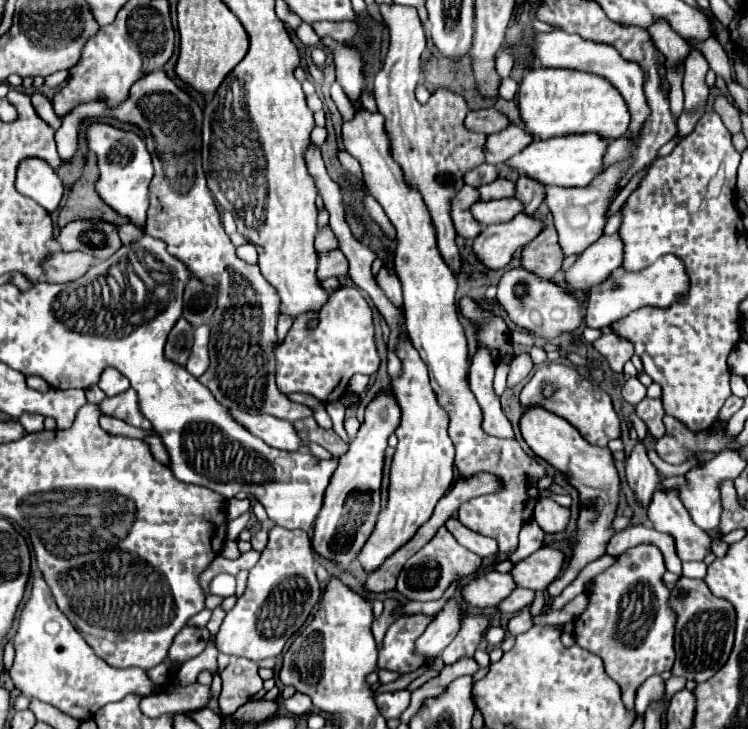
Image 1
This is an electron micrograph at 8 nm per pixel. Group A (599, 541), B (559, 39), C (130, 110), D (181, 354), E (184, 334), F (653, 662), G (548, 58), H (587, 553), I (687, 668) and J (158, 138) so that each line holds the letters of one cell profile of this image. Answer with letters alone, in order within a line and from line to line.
A H
B G
C J
D E
F
I

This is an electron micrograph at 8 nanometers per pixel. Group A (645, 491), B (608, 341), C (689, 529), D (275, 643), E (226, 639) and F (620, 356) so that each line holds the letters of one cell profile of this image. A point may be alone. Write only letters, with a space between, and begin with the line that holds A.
A
B F
C
D E

